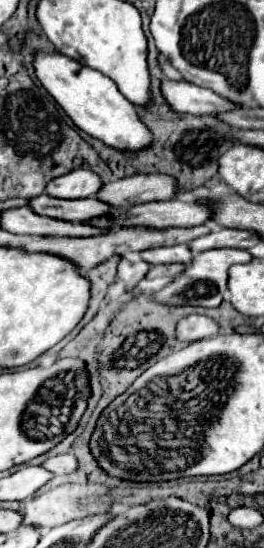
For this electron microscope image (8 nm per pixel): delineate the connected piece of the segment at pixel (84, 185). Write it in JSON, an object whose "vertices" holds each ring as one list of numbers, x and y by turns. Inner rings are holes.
{"vertices":[[74,169,48,183,46,193,58,199,86,199,94,197,104,185,104,179,90,169]]}

